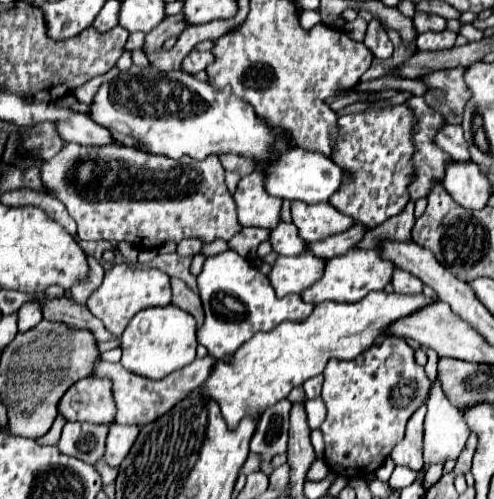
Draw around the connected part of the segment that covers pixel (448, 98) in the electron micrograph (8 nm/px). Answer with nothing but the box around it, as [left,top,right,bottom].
[425,68,471,124]

